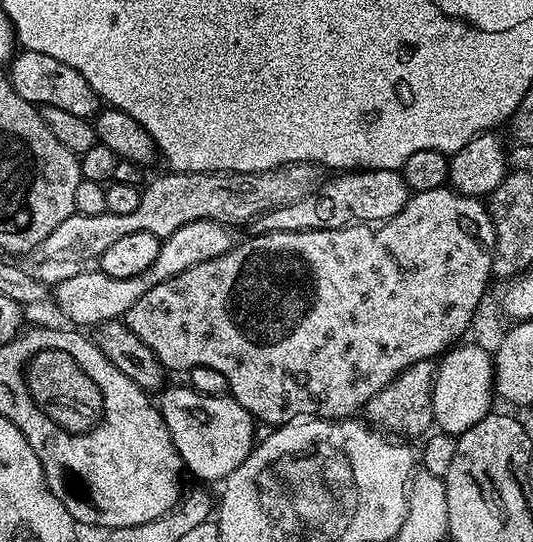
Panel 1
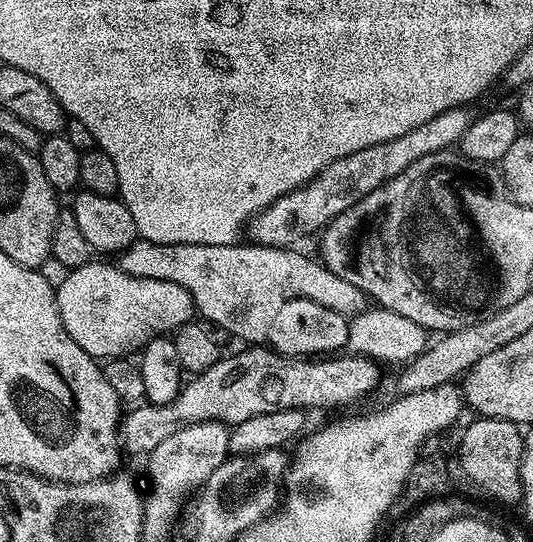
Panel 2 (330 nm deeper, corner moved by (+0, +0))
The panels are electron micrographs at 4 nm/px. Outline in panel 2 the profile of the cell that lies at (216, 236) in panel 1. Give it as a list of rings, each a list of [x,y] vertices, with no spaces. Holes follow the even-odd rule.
[[[464,106],[451,108],[398,138],[366,146],[366,150],[358,150],[354,154],[346,154],[346,158],[330,162],[330,166],[323,168],[310,183],[303,184],[290,194],[275,200],[263,212],[253,216],[246,228],[247,235],[252,235],[249,237],[257,244],[291,249],[299,245],[296,244],[299,240],[323,233],[335,216],[366,198],[366,194],[398,178],[398,174],[402,174],[406,166],[414,166],[418,158],[426,158],[426,154],[431,152],[447,152],[453,146],[459,145],[462,134],[466,134],[474,119],[473,113],[468,111]]]

